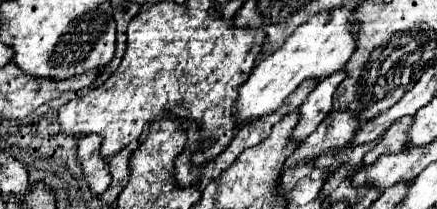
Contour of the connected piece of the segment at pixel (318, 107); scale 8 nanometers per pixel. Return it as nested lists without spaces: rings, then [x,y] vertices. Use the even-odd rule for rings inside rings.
[[[337,71],[329,75],[329,79],[321,79],[317,83],[317,87],[301,105],[301,121],[293,131],[295,141],[303,141],[307,135],[311,135],[319,127],[319,123],[329,115],[329,111],[333,109],[333,93],[345,77],[345,71]]]

